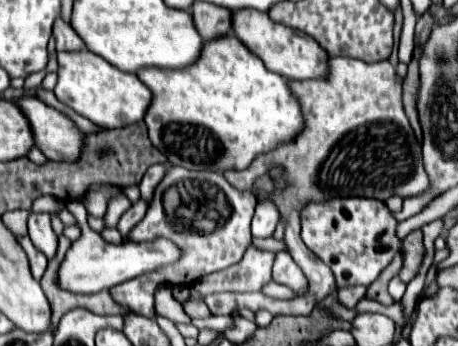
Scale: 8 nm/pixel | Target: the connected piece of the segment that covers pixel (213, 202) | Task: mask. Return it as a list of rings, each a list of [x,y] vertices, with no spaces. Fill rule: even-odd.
[[[172,167],[170,173],[156,187],[146,217],[128,233],[126,239],[134,243],[144,243],[164,237],[176,243],[182,255],[172,265],[160,267],[158,271],[146,275],[138,275],[136,279],[112,287],[112,299],[138,315],[152,317],[154,291],[160,285],[192,287],[204,275],[236,265],[242,259],[248,243],[252,241],[250,221],[256,203],[258,201],[250,191],[234,189],[224,179],[224,175],[216,171],[188,171],[184,167]]]

